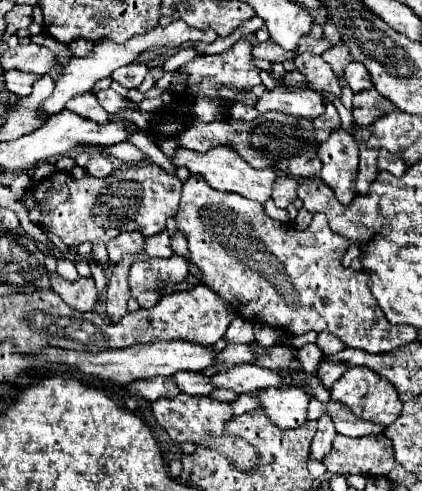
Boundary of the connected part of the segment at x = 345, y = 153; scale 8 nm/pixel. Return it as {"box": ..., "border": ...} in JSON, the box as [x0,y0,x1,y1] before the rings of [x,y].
{"box":[317,130,359,204],"border":[[[335,130],[319,144],[317,154],[323,162],[321,180],[335,192],[341,204],[349,204],[355,196],[355,174],[359,164],[359,148],[349,132]]]}

